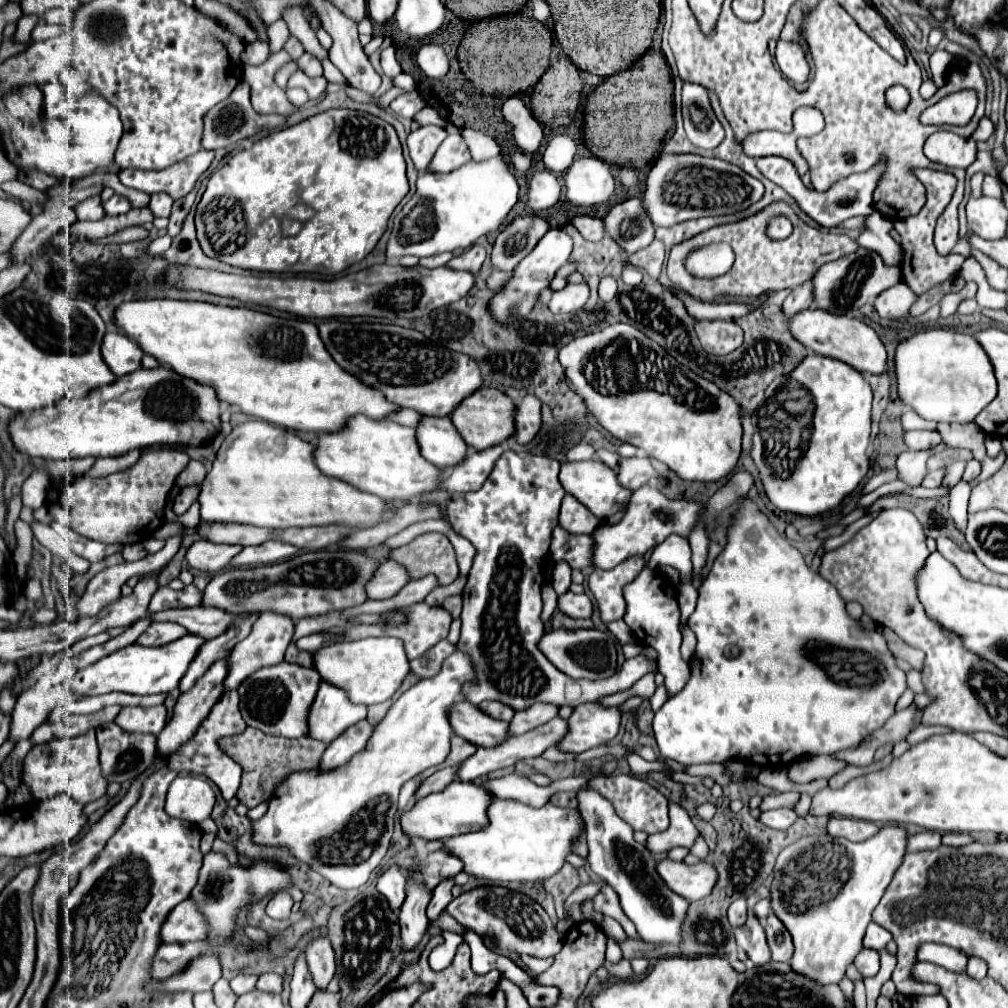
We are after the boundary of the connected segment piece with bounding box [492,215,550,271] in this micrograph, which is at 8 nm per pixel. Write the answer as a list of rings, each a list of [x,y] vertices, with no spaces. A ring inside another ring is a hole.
[[[516,217],[496,237],[492,249],[492,263],[502,271],[514,271],[514,267],[536,247],[536,243],[548,229],[550,225],[542,217]]]

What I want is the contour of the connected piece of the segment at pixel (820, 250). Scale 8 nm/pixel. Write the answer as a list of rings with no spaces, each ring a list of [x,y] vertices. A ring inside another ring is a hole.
[[[774,203],[772,207],[766,207],[764,211],[760,211],[758,215],[752,215],[740,223],[730,223],[730,225],[720,225],[714,229],[708,229],[692,239],[688,239],[686,243],[676,245],[670,251],[668,257],[668,277],[672,283],[680,285],[684,291],[704,299],[704,301],[712,301],[716,295],[734,295],[740,299],[746,297],[758,297],[762,293],[772,293],[772,291],[780,291],[780,289],[792,289],[808,279],[812,279],[812,275],[828,261],[844,257],[848,253],[852,253],[858,247],[858,243],[854,239],[850,239],[848,235],[832,235],[832,233],[822,233],[814,227],[808,227],[792,209],[788,203]],[[772,209],[788,209],[784,211],[784,217],[790,219],[792,223],[792,233],[786,239],[774,241],[766,235],[766,227],[770,223],[770,219],[776,217],[776,213]],[[708,243],[728,243],[734,249],[734,265],[728,273],[714,277],[714,279],[690,279],[692,275],[686,271],[684,267],[684,259],[686,255],[696,249],[696,247],[704,247]]]

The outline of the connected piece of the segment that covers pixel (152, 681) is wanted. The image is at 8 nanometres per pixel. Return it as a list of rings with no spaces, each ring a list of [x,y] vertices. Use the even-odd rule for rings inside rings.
[[[184,635],[182,639],[168,643],[164,647],[140,647],[138,643],[126,645],[100,661],[80,669],[72,681],[70,689],[80,695],[102,695],[102,693],[112,693],[112,691],[122,691],[122,693],[134,693],[134,695],[152,695],[152,693],[164,693],[172,691],[178,687],[178,681],[186,673],[190,661],[198,653],[200,645],[204,639],[194,637],[194,635]]]

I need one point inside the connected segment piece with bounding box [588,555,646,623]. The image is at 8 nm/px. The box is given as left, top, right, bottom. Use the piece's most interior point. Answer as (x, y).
(607, 586)

